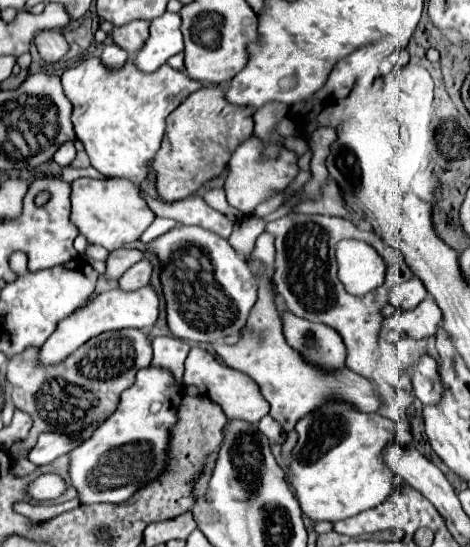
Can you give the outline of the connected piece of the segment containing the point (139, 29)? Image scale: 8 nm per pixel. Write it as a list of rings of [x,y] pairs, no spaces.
[[[134,20],[130,24],[118,26],[112,30],[112,40],[116,46],[126,50],[128,54],[136,54],[140,46],[144,46],[148,34],[148,22],[146,20]]]

